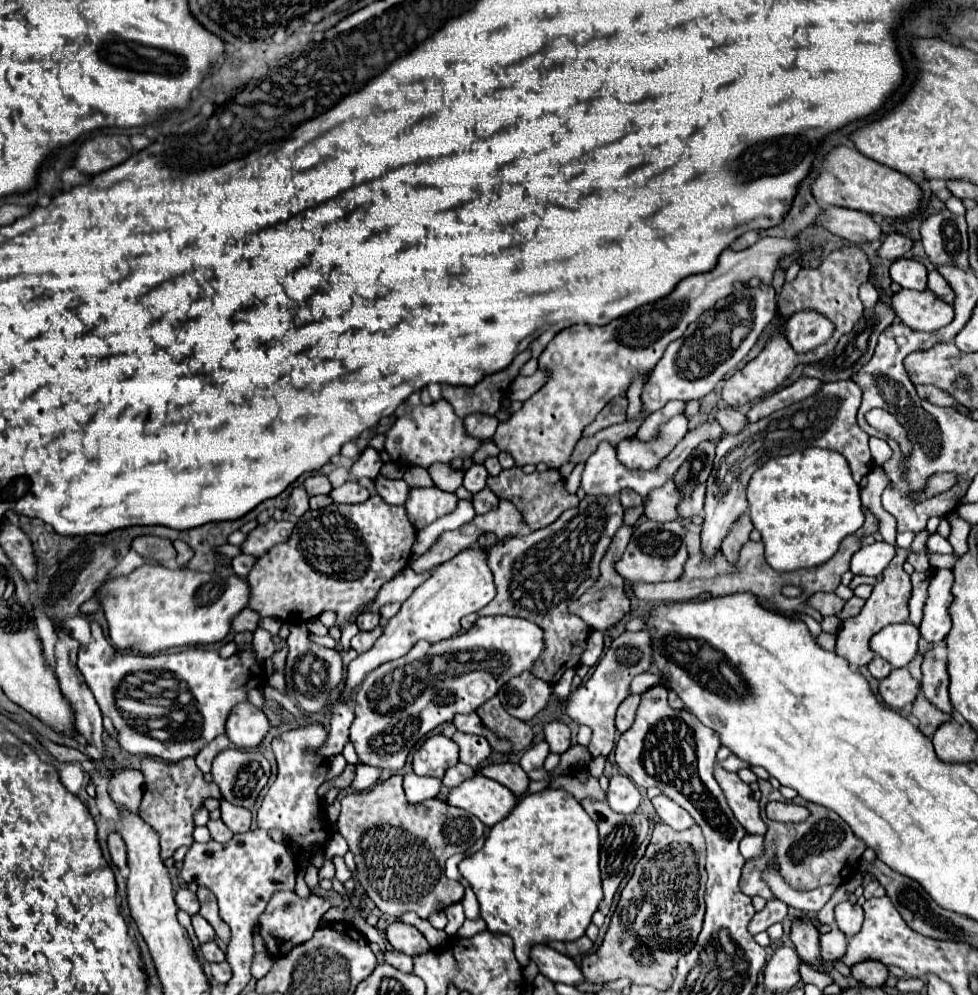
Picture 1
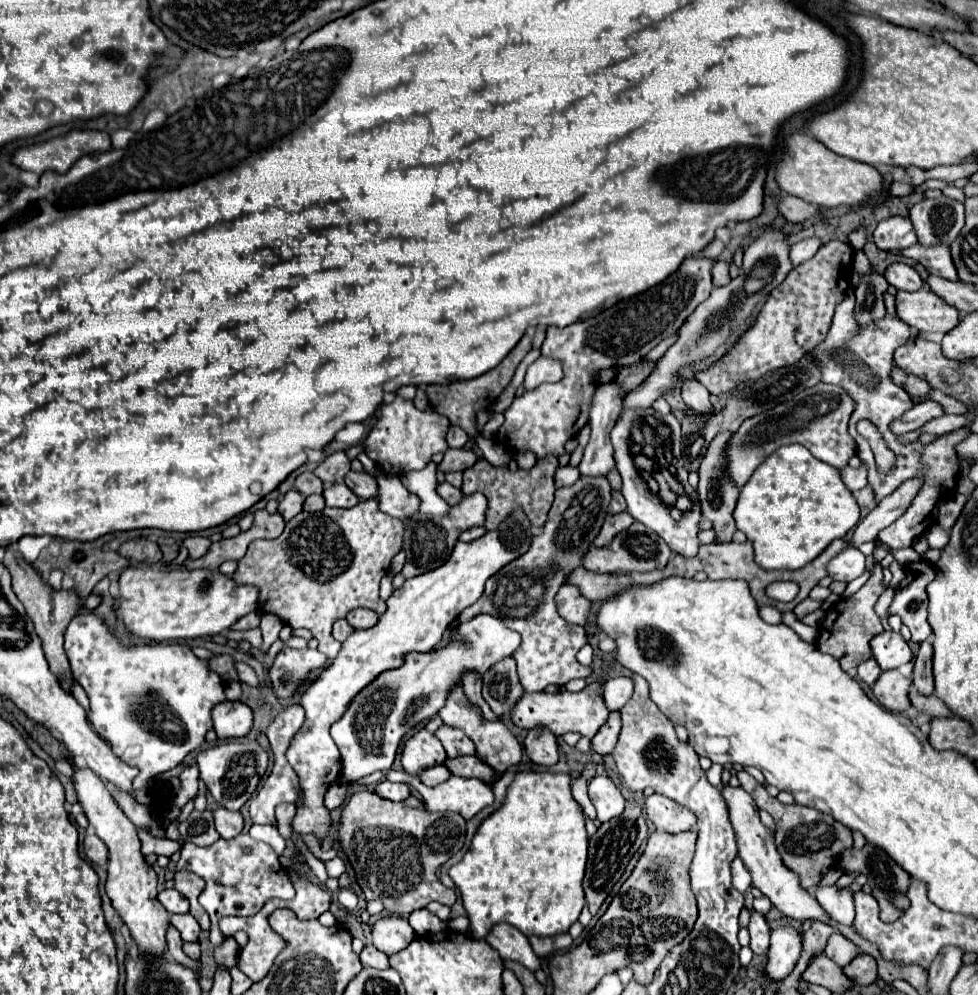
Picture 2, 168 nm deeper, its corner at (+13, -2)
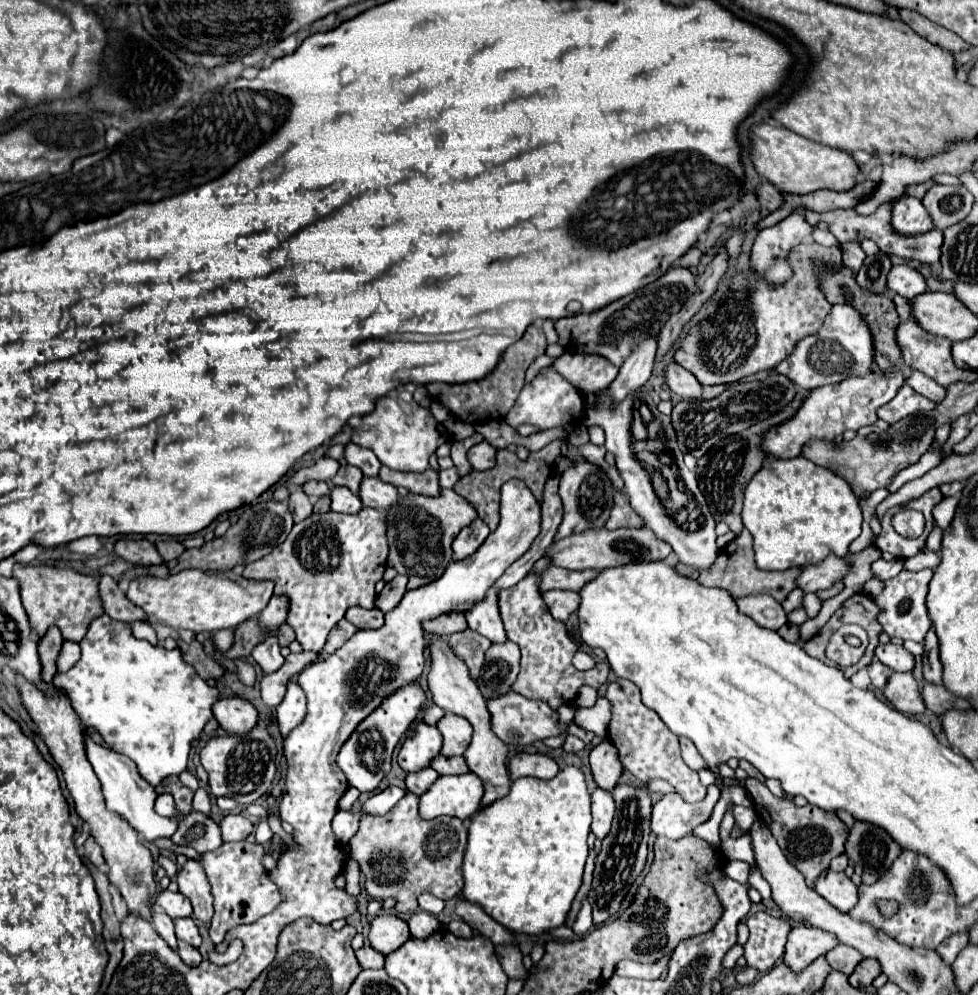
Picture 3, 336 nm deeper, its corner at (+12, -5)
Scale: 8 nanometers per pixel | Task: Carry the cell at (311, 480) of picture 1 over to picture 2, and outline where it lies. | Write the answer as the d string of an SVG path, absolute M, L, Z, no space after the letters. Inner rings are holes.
M303 472L295 480L295 490L299 490L303 496L321 494L323 492L323 482L313 472Z

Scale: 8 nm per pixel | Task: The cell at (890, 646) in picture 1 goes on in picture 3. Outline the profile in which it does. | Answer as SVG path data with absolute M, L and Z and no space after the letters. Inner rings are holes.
M886 643L876 647L876 659L880 659L886 667L894 671L912 671L914 669L914 655L906 651L902 645Z

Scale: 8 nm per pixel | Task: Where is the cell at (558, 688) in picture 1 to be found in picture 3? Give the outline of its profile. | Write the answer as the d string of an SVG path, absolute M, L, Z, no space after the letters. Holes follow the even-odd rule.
M516 753L508 761L508 773L510 779L520 779L520 777L536 777L536 779L552 779L558 773L558 765L552 757L548 755L528 755L528 753Z

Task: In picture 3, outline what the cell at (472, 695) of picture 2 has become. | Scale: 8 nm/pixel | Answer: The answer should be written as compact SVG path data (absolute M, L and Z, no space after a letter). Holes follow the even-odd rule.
M470 629L450 635L450 647L468 665L472 679L476 679L480 675L480 667L484 663L484 653L486 653L486 647L490 647L490 645L492 643L486 637L478 635L476 631L470 631Z

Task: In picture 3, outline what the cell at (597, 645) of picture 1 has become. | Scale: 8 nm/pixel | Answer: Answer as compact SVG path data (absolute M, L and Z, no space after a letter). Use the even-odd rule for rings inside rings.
M578 651L578 653L574 655L572 663L574 663L574 667L580 669L580 671L586 671L586 669L592 669L592 667L594 667L594 659L592 659L588 653L584 653L584 651Z

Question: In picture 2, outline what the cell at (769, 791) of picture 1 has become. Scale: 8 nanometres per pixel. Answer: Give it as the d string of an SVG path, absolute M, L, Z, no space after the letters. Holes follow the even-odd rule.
M745 770L737 772L737 778L741 782L741 788L753 796L757 808L765 810L773 816L773 820L777 824L775 844L783 858L783 864L799 876L801 886L805 890L813 890L819 884L819 880L837 864L837 856L841 856L843 850L849 850L853 846L851 830L845 828L843 824L839 824L833 816L823 814L815 808L807 808L807 806L799 806L799 804L791 804L791 806L781 804L777 798L769 796L767 790Z

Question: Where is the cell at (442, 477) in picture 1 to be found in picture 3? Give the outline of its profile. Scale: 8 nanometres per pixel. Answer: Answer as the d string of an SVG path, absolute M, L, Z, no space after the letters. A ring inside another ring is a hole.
M482 441L468 451L468 459L474 469L486 471L496 463L496 447L492 447L488 441Z

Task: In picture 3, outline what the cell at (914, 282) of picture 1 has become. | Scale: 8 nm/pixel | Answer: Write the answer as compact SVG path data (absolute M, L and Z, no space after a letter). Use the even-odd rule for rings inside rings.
M894 265L888 273L888 289L900 297L914 299L926 291L924 277L908 265Z

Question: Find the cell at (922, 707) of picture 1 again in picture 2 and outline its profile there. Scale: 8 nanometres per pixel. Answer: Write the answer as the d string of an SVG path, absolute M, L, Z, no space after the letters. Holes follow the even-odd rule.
M913 686L909 688L909 700L917 708L919 716L929 716L929 718L949 718L951 712L949 708L937 698L937 696L921 696Z

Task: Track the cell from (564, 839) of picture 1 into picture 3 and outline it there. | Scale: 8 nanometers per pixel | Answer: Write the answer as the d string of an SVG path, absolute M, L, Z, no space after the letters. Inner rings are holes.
M564 767L550 781L532 777L512 781L510 793L504 799L494 801L472 817L462 865L464 897L478 903L492 919L510 931L540 935L560 927L566 921L570 905L582 885L590 821L590 793L584 783L584 773L578 767Z

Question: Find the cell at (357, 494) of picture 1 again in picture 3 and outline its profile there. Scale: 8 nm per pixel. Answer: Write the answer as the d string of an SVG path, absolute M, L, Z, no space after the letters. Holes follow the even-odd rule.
M334 487L330 493L332 511L336 513L358 513L362 509L362 501L346 487Z

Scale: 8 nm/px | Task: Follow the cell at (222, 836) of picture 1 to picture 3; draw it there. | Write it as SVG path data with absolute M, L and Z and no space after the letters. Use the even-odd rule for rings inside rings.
M190 811L188 815L180 817L178 831L172 835L174 845L194 847L198 853L214 851L222 845L220 827L206 815L198 811Z

